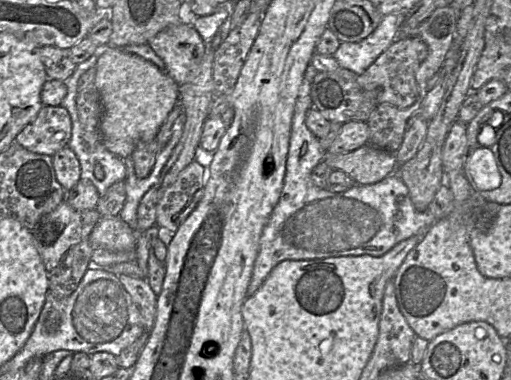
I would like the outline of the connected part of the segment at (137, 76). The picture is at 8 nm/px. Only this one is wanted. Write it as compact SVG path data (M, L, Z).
M104 48L95 68L95 86L102 105L101 139L108 151L125 159L138 145L156 138L168 115L179 105L179 89L166 72L142 57L125 53L121 48Z

